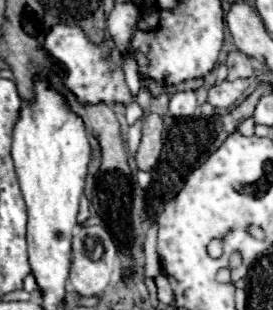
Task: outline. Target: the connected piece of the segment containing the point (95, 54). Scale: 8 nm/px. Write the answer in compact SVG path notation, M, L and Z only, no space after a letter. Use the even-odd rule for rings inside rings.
M55 26L47 38L45 38L45 50L53 56L53 60L63 68L65 72L65 86L85 104L93 102L121 102L129 104L133 100L125 78L121 70L121 54L115 50L115 46L107 40L103 46L91 44L81 28L75 26Z

